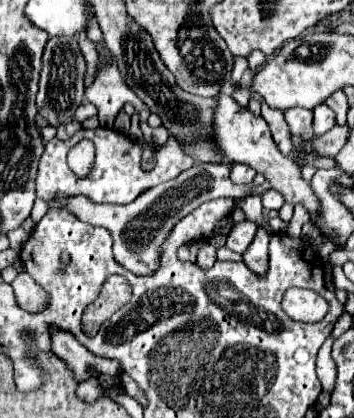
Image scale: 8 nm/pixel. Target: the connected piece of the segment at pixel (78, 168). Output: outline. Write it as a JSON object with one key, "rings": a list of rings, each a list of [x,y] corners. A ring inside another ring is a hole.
{"rings":[[[80,140],[72,150],[68,152],[68,164],[78,176],[86,176],[88,170],[92,168],[94,160],[94,144],[90,140]]]}

